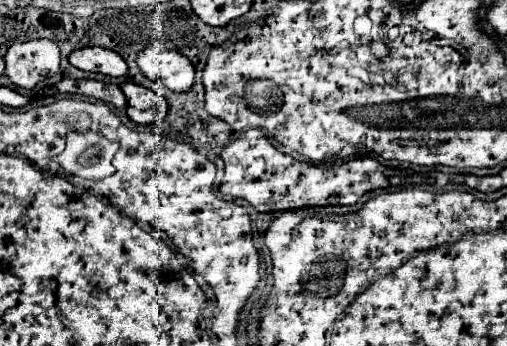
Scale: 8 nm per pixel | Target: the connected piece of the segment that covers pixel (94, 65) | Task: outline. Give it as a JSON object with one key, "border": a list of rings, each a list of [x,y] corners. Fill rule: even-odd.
{"border":[[[83,47],[69,55],[69,63],[83,71],[95,71],[109,77],[127,75],[127,63],[111,49],[103,47]]]}

